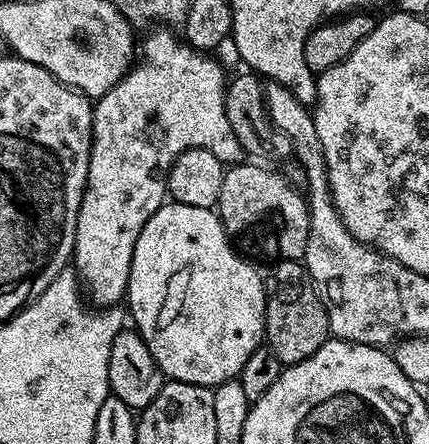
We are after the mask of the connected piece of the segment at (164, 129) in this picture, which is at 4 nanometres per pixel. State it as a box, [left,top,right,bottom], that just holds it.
[73,28,245,308]

